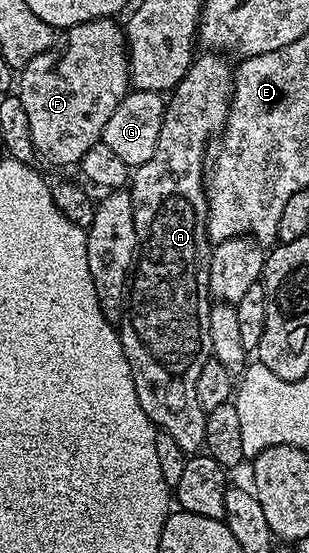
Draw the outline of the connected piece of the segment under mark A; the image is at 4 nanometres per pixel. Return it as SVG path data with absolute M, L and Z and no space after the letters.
M206 51L201 55L193 60L186 75L167 98L162 131L158 135L158 147L154 147L154 155L150 155L146 163L135 166L130 177L138 256L130 277L124 315L118 325L120 342L132 368L134 387L138 391L138 403L142 403L142 411L146 411L159 432L174 435L174 439L178 439L178 447L182 447L186 455L199 454L205 448L206 413L198 403L196 388L202 367L212 357L210 311L213 302L208 292L208 196L204 193L206 154L209 152L208 140L212 136L213 140L228 120L234 76L233 66L228 66L227 56L215 51Z

